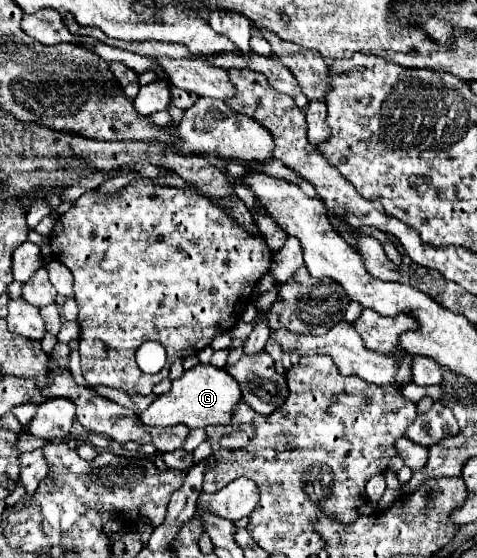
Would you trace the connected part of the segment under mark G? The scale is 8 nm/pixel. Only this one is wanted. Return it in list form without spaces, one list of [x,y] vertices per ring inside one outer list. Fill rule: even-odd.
[[[197,364],[181,378],[171,382],[171,390],[159,394],[145,410],[137,410],[137,416],[147,426],[177,426],[207,428],[211,424],[231,424],[235,404],[241,400],[239,384],[221,368],[211,364]]]

